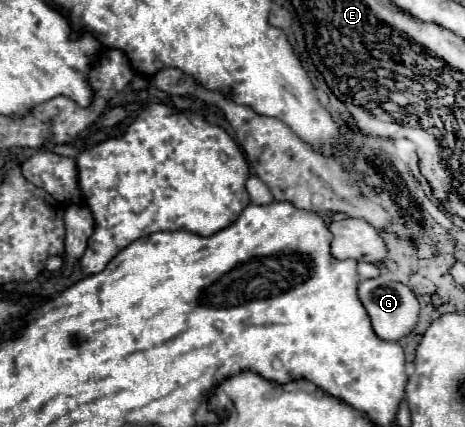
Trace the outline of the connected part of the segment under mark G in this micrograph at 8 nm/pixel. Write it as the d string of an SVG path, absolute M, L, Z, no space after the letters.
M386 277L366 279L358 287L358 295L360 295L360 301L366 307L370 319L372 319L372 327L374 327L374 331L376 331L376 335L380 339L384 339L384 341L400 341L402 337L410 335L416 329L420 303L416 299L416 295L412 293L412 289L406 287L404 283L390 281Z

